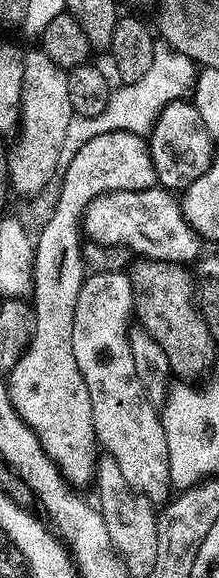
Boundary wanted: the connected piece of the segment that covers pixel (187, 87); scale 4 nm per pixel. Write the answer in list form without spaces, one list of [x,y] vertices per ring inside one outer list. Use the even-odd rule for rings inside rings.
[[[155,43],[155,58],[151,62],[151,70],[139,78],[134,84],[121,84],[109,93],[107,106],[94,116],[78,116],[71,118],[71,126],[67,126],[67,134],[63,137],[63,150],[59,150],[58,173],[63,174],[75,154],[79,154],[82,146],[87,146],[91,138],[99,138],[99,134],[108,132],[135,132],[145,138],[152,132],[159,114],[167,105],[176,100],[184,100],[194,91],[194,84],[199,73],[198,65],[194,64],[187,54],[179,54],[170,44]]]

